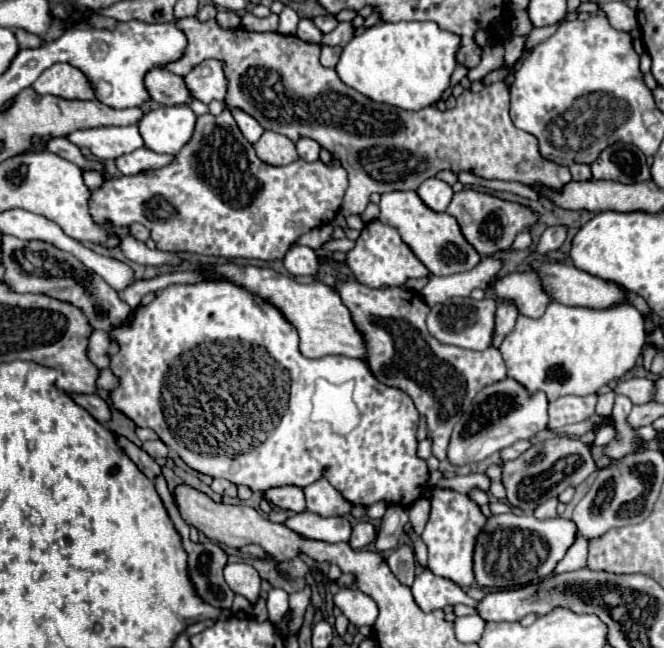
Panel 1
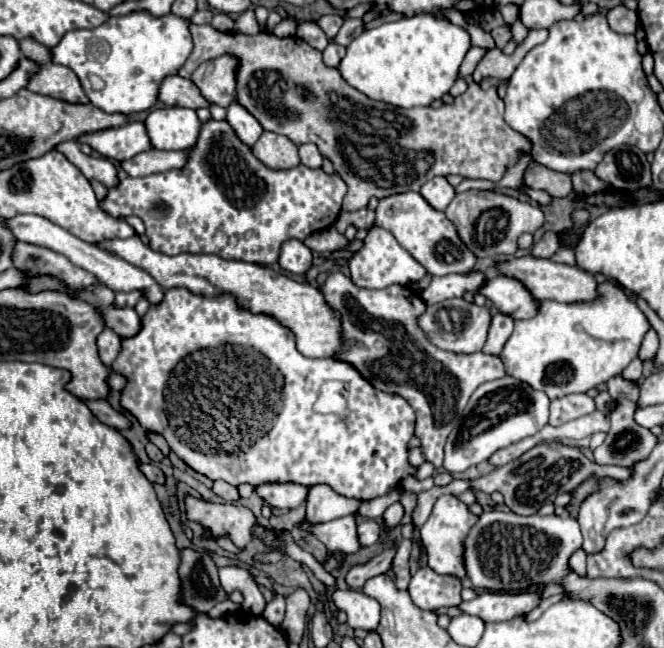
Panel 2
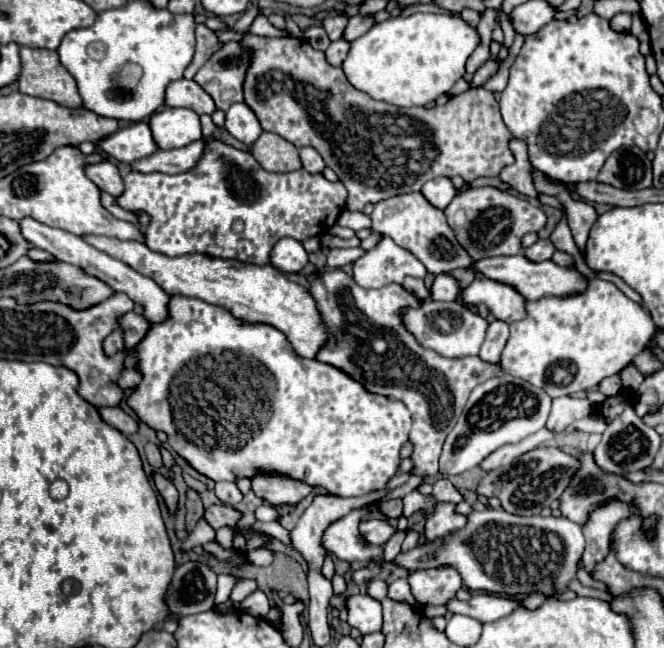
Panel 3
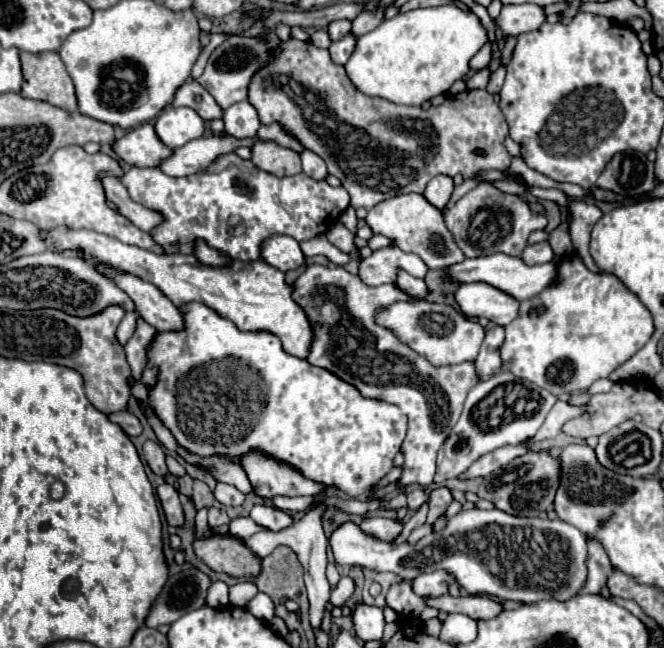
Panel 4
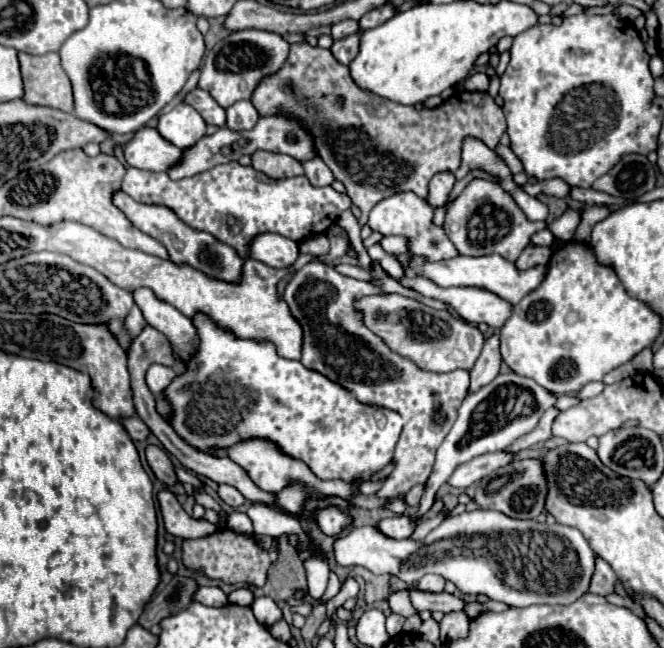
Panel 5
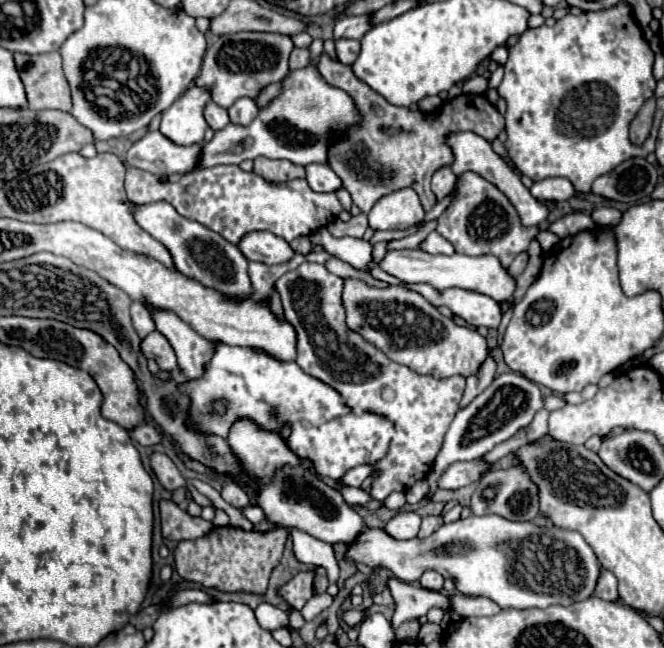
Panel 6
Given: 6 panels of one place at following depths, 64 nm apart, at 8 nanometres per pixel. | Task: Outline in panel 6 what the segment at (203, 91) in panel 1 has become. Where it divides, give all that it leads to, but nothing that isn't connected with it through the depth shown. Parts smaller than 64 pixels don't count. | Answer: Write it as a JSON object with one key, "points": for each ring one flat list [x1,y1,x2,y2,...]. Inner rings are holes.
{"points":[[238,32,232,36,222,36,206,50,202,72,196,78,196,84,206,86,218,106,230,108,238,98,256,98,262,88,282,80,288,72,288,56,292,50,292,38,284,34]]}

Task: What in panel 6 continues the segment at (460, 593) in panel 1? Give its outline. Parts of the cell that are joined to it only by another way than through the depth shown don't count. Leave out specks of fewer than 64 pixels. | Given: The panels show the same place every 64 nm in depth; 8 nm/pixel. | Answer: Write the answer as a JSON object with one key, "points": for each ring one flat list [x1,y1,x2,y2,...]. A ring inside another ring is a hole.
{"points":[[424,572,420,576,420,586,426,588,426,590,442,590,442,584,444,584,444,578,438,574,438,572]]}

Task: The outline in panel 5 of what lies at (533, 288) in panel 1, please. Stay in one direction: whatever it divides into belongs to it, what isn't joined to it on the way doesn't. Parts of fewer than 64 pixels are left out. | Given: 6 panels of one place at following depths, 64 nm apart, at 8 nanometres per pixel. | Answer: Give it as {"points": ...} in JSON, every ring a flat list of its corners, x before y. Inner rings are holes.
{"points":[[402,278,399,283,426,298,448,304,468,324,484,322,492,328,502,328,512,316,512,306,506,300,500,300,496,294,480,288,440,288,426,278]]}

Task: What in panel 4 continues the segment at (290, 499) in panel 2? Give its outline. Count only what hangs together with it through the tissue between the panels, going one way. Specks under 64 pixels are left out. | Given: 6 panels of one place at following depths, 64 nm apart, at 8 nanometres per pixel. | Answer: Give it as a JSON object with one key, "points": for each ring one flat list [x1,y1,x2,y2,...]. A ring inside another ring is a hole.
{"points":[[246,452,238,460,246,470,254,490,262,498,272,496,314,496,328,490,326,484,316,484,306,476,300,476,290,464,280,464,280,460,264,452]]}

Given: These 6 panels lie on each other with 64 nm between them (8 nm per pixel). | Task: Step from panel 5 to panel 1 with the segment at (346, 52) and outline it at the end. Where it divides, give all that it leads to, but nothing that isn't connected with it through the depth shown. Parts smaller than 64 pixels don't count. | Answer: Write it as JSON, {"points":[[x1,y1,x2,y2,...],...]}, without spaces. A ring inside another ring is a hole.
{"points":[[322,46,322,56,320,56,322,66,334,68,338,64,338,60,340,60,340,54,342,54,340,46]]}

